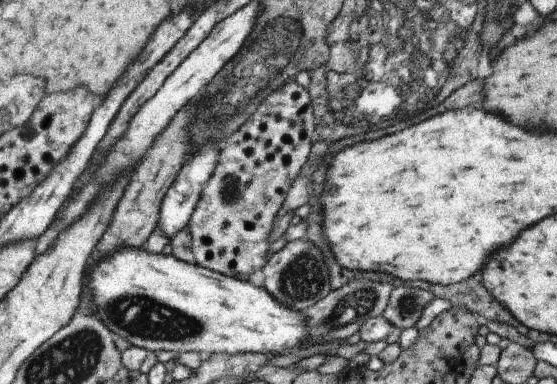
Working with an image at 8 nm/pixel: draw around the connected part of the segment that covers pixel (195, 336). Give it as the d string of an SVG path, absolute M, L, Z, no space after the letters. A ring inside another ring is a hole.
M118 248L116 254L100 260L88 280L92 302L98 306L98 318L112 334L122 336L136 348L150 352L186 352L196 354L272 354L286 356L292 350L304 350L312 340L308 316L284 306L266 288L256 288L248 280L224 276L198 264L184 264L174 256L152 254L146 248Z

